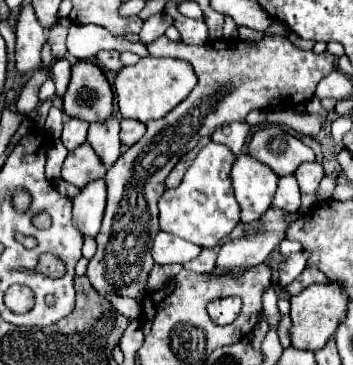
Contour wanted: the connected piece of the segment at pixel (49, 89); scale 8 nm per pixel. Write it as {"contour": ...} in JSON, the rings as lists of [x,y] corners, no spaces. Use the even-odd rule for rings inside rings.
{"contour":[[[49,72],[49,76],[47,76],[47,80],[41,84],[41,88],[39,88],[39,100],[43,102],[43,100],[47,100],[47,98],[51,98],[55,94],[55,82],[53,82],[53,72]]]}

